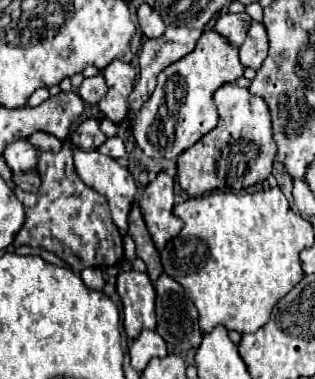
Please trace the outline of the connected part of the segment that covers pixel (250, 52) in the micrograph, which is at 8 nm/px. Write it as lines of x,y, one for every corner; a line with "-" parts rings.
252,22
250,30
248,30
248,36
246,36
244,44
240,46
240,62
244,66
250,66
250,68
258,70
266,56
268,56
266,28
260,22

